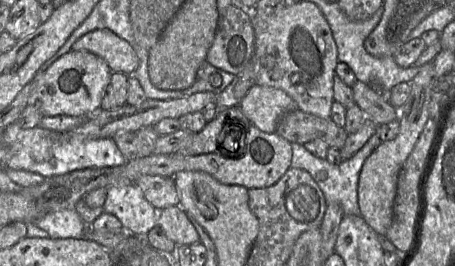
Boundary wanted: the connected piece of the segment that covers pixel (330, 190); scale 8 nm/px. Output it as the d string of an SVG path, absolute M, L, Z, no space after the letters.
M378 129L369 141L353 157L343 160L340 164L335 165L328 162L327 159L321 159L313 155L303 145L292 143L292 162L291 167L303 169L310 173L312 178L322 190L327 205L338 204L342 207L344 215L360 215L358 205L358 182L361 169L367 158L372 152L380 146L378 139Z

